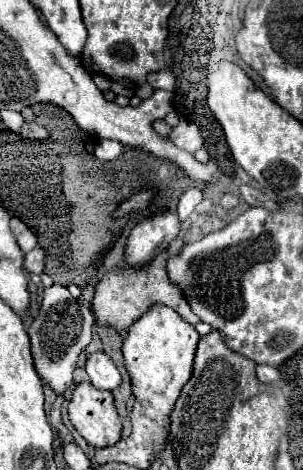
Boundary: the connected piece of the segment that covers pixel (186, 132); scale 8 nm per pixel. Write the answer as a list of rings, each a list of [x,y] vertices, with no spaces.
[[[181,121],[177,127],[173,127],[169,133],[169,139],[179,149],[185,149],[189,153],[195,153],[197,149],[203,147],[203,137],[199,133],[199,127],[195,123],[189,123],[189,121]]]

